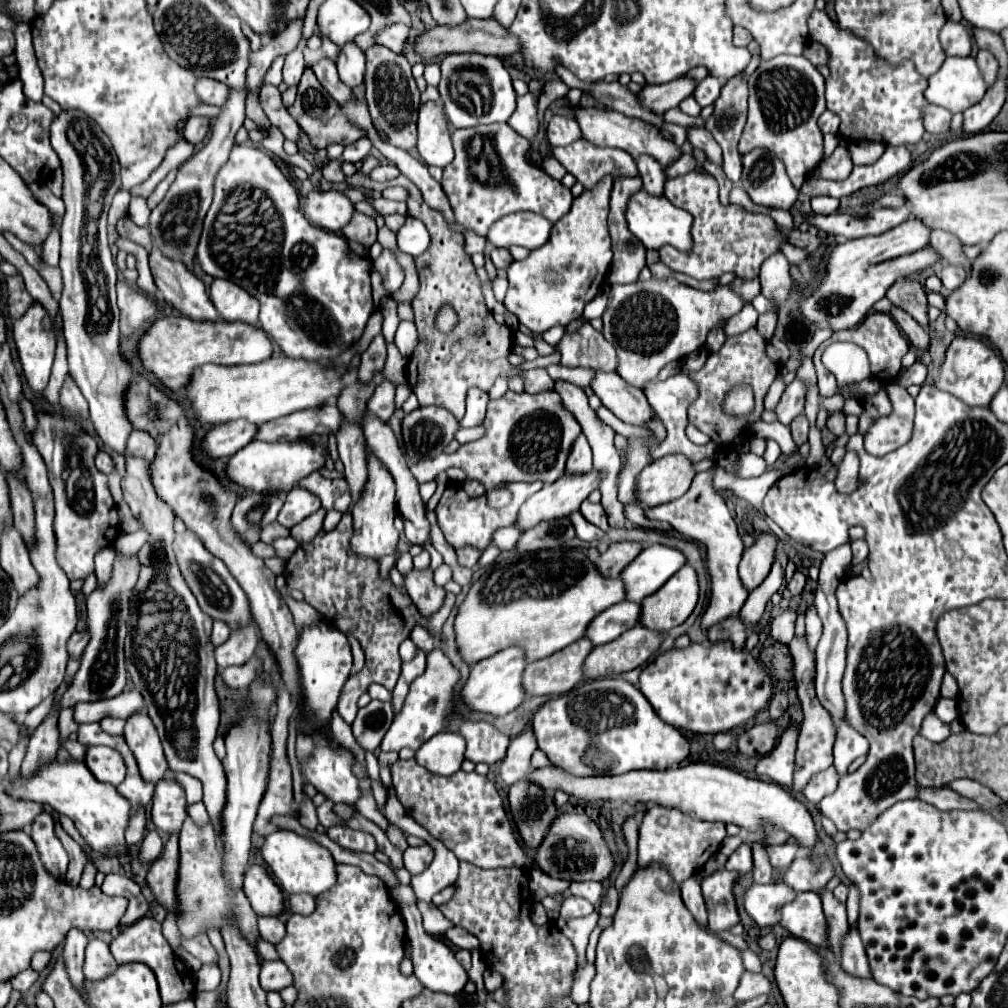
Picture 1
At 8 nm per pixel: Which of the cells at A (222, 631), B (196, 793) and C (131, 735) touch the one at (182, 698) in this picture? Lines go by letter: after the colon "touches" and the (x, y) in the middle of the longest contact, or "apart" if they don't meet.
A: touches (210, 635)
B: touches (194, 777)
C: touches (160, 741)

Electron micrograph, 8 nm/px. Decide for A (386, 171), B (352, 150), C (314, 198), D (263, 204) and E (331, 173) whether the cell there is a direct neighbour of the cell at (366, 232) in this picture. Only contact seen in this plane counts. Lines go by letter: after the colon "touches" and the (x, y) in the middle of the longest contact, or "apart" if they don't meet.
A: apart
B: apart
C: touches (348, 221)
D: touches (343, 236)
E: apart

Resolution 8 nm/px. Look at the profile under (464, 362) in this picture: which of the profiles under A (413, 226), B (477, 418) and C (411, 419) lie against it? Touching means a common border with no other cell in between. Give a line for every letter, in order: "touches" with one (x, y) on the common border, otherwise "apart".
A: touches (426, 229)
B: touches (465, 400)
C: touches (442, 407)

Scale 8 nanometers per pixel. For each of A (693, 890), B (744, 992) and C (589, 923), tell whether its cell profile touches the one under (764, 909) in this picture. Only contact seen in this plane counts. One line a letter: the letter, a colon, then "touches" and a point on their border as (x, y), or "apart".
A: apart
B: apart
C: apart

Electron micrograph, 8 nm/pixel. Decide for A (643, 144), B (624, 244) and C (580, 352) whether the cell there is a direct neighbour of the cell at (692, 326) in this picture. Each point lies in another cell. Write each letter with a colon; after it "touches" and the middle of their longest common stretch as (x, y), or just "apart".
A: apart
B: touches (623, 284)
C: touches (613, 349)

